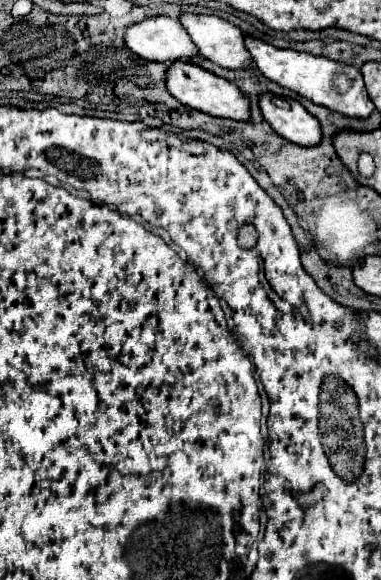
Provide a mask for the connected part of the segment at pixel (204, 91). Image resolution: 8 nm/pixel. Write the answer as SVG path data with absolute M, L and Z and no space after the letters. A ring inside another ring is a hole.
M176 61L174 65L170 65L168 75L166 75L166 85L168 91L184 105L198 109L202 113L214 115L214 117L226 117L226 119L236 119L236 121L248 121L250 117L250 101L244 97L244 93L232 85L228 79L218 77L194 63L186 63L186 61Z

